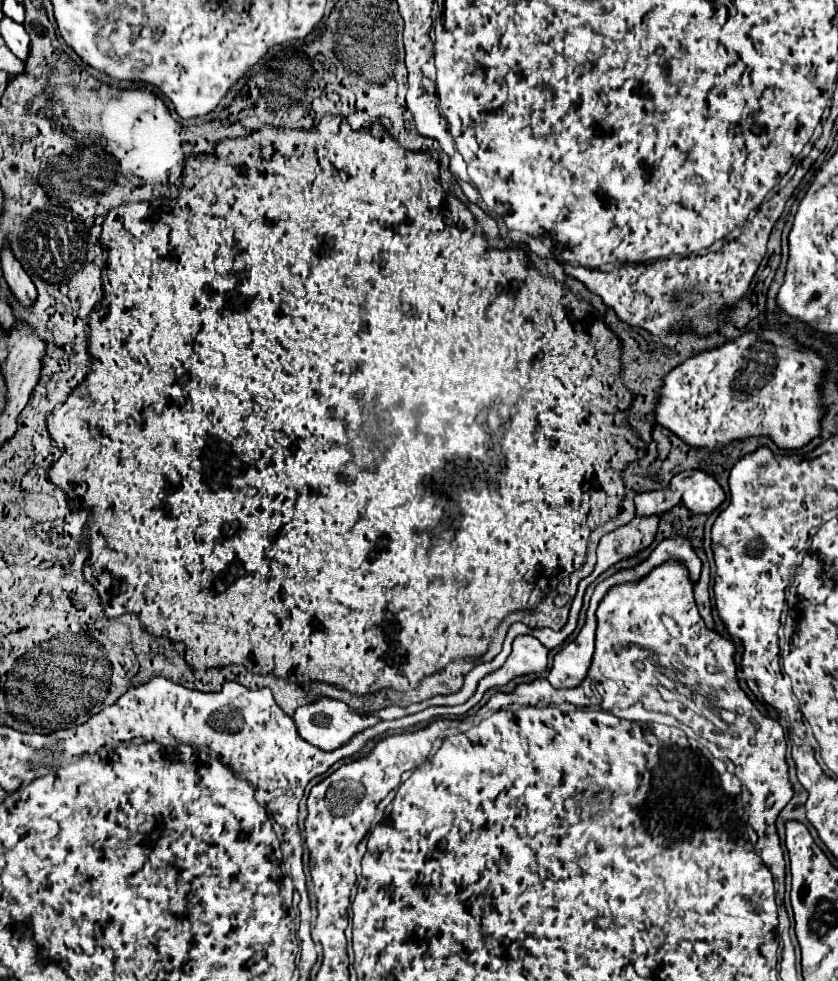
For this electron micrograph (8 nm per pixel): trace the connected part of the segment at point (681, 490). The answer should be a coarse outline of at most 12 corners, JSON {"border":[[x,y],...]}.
{"border":[[693,469],[675,475],[673,493],[691,515],[709,515],[725,499],[715,477]]}

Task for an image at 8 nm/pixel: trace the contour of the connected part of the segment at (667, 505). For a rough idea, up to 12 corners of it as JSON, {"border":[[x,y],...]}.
{"border":[[667,489],[639,493],[637,517],[661,517],[677,505]]}

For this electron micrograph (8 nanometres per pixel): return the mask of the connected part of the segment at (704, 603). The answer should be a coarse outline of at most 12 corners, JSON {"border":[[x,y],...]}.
{"border":[[709,565],[693,587],[695,603],[705,625],[713,629],[709,601]]}

